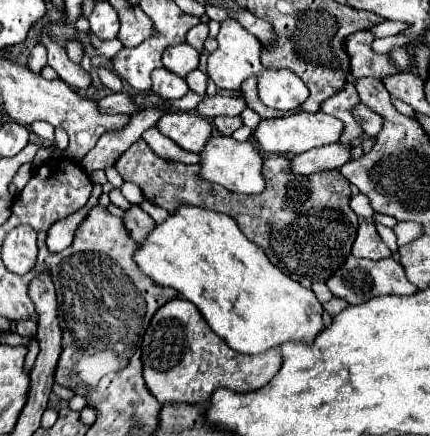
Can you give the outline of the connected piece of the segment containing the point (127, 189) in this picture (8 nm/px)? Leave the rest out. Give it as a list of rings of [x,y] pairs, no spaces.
[[[124,183],[124,185],[120,187],[120,191],[122,191],[122,195],[124,195],[132,205],[138,205],[138,203],[142,203],[142,201],[144,201],[144,195],[142,195],[142,191],[140,191],[140,187],[138,187],[138,185]]]

